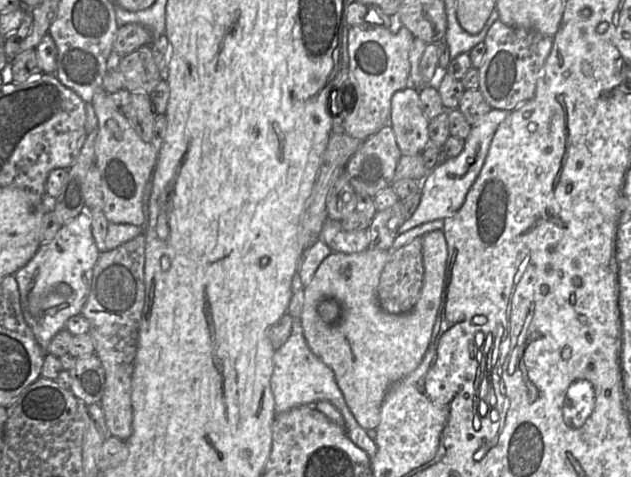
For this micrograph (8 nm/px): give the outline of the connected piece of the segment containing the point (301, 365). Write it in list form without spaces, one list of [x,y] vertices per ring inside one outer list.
[[[293,319],[293,329],[288,340],[275,351],[274,368],[271,377],[271,389],[275,401],[276,416],[298,406],[314,406],[319,401],[328,401],[336,407],[344,419],[344,429],[348,438],[369,458],[374,457],[377,446],[355,420],[350,412],[343,394],[336,382],[333,371],[309,348],[298,320]]]

